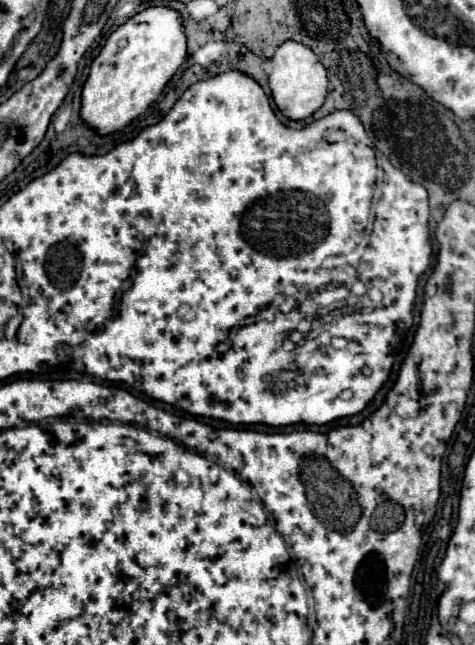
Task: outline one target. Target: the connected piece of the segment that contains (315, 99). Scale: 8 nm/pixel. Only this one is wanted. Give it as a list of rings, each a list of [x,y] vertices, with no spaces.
[[[293,39],[281,43],[275,49],[275,55],[271,59],[271,73],[269,73],[269,87],[275,105],[279,111],[295,121],[303,121],[309,115],[313,115],[325,101],[327,95],[327,71],[323,63],[305,47],[303,43],[297,43]]]

